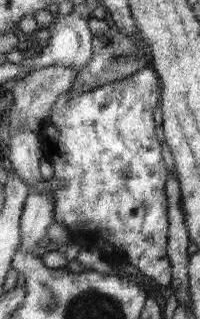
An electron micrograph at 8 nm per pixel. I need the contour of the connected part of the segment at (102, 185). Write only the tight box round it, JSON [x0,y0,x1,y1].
[39,67,174,285]

